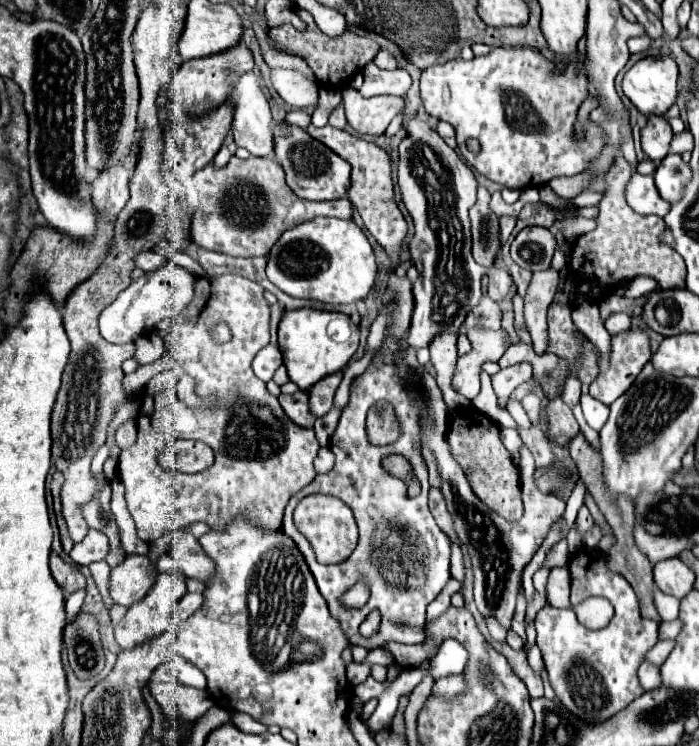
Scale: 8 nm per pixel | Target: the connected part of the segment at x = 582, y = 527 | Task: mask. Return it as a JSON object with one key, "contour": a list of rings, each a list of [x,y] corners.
{"contour":[[[582,506],[582,508],[580,508],[580,512],[578,512],[578,518],[576,518],[576,528],[578,528],[578,532],[584,536],[592,526],[594,526],[592,516],[590,516],[588,508],[586,508],[586,506]]]}

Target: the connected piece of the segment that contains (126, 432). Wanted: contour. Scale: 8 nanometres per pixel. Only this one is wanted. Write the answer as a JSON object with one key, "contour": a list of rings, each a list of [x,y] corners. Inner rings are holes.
{"contour":[[[132,418],[132,420],[126,420],[124,424],[118,426],[118,430],[116,430],[116,444],[120,446],[120,450],[126,450],[134,442],[136,442],[136,422]]]}

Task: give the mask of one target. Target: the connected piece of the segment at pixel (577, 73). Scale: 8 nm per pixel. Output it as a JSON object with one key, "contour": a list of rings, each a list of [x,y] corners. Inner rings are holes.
{"contour":[[[492,50],[490,54],[486,56],[480,56],[480,58],[472,58],[470,62],[466,60],[450,60],[446,64],[436,64],[436,66],[430,66],[422,72],[422,78],[420,78],[420,96],[422,96],[422,102],[424,102],[424,108],[430,116],[438,118],[438,120],[444,120],[444,122],[450,122],[456,130],[456,140],[458,140],[458,150],[462,154],[462,158],[472,166],[476,168],[480,174],[484,174],[486,178],[490,178],[492,182],[498,182],[498,184],[504,184],[504,186],[512,186],[512,188],[518,188],[522,190],[522,186],[540,186],[540,184],[546,184],[550,178],[554,176],[574,176],[574,174],[580,174],[588,164],[590,160],[594,160],[600,150],[606,146],[604,144],[604,138],[602,138],[602,132],[598,130],[598,126],[594,122],[586,122],[586,136],[582,142],[574,142],[572,140],[572,130],[574,130],[574,124],[576,124],[576,112],[578,112],[578,106],[582,104],[582,100],[586,98],[586,78],[582,78],[582,70],[584,66],[570,66],[570,74],[566,74],[566,78],[550,78],[550,60],[546,60],[544,56],[532,52],[532,50]],[[468,138],[476,138],[480,142],[480,152],[474,154],[466,148],[466,140]]]}

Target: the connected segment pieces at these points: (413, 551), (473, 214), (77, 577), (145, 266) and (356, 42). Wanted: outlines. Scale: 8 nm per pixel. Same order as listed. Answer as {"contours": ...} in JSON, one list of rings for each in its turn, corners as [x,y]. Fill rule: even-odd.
{"contours":[[[[402,338],[400,346],[392,356],[384,360],[384,364],[378,368],[372,360],[372,364],[366,368],[364,374],[356,376],[350,386],[350,402],[342,410],[340,422],[336,432],[330,438],[330,450],[334,452],[334,468],[326,474],[318,474],[308,486],[304,486],[296,496],[290,498],[286,512],[284,512],[284,524],[282,532],[290,536],[298,550],[302,552],[308,568],[312,570],[312,576],[316,578],[316,584],[320,588],[320,594],[328,602],[330,614],[340,622],[340,628],[344,636],[350,640],[350,644],[362,646],[366,650],[382,648],[388,642],[404,642],[404,644],[419,644],[425,640],[424,625],[426,622],[426,609],[432,600],[442,592],[442,588],[450,582],[450,554],[452,554],[452,542],[450,538],[438,528],[434,516],[428,510],[428,468],[420,452],[420,426],[418,426],[418,404],[410,398],[408,390],[402,386],[402,380],[398,376],[396,354],[400,350],[408,348],[406,338]],[[388,400],[402,426],[402,436],[388,446],[374,446],[368,440],[366,434],[366,412],[378,402]],[[384,454],[402,454],[412,462],[414,474],[420,478],[422,492],[420,498],[410,498],[406,494],[406,484],[388,472],[382,470],[380,458]],[[310,494],[332,494],[338,496],[342,502],[346,502],[354,510],[354,518],[360,530],[358,546],[350,554],[348,560],[334,564],[334,566],[322,566],[314,560],[314,552],[304,536],[296,530],[292,522],[292,512],[296,504],[310,496]],[[356,582],[366,582],[370,588],[370,600],[360,610],[346,610],[338,598]],[[372,610],[380,610],[384,620],[384,638],[362,638],[358,634],[358,626],[364,622],[364,618]]],[[[478,186],[478,202],[470,210],[472,254],[482,266],[492,266],[500,252],[500,218],[490,210],[490,192]]],[[[56,552],[50,554],[50,570],[52,570],[54,580],[58,582],[58,586],[60,586],[66,594],[70,594],[70,592],[80,590],[80,588],[86,586],[86,584],[84,584],[86,578],[82,576],[82,572],[80,572],[74,564],[64,562]]],[[[156,252],[138,254],[138,258],[136,258],[136,266],[142,268],[144,272],[154,272],[154,270],[158,270],[164,264],[166,264],[166,258],[160,256],[160,254],[156,254]]],[[[294,6],[294,12],[306,22],[306,26],[308,26],[306,32],[296,32],[292,24],[282,24],[282,26],[272,28],[268,34],[270,34],[270,38],[276,42],[278,48],[282,48],[282,50],[286,50],[286,52],[290,52],[290,54],[296,54],[296,56],[300,56],[300,58],[304,58],[306,64],[310,66],[310,70],[314,72],[316,80],[318,80],[322,86],[326,86],[326,88],[332,88],[332,84],[334,84],[336,88],[348,86],[348,80],[356,74],[356,70],[362,70],[368,62],[372,62],[374,56],[376,56],[378,50],[380,50],[380,46],[378,46],[374,40],[364,38],[364,36],[358,36],[358,34],[350,32],[348,28],[346,28],[344,34],[338,36],[338,38],[324,36],[324,34],[318,30],[318,26],[316,26],[316,22],[314,22],[314,18],[312,18],[310,12],[306,12],[306,10],[300,8],[300,6]]]]}

